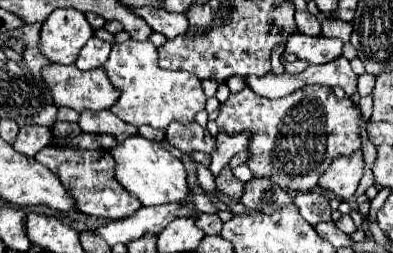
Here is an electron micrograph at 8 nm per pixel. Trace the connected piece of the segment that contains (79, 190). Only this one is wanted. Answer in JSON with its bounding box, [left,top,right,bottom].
[34,144,142,218]

